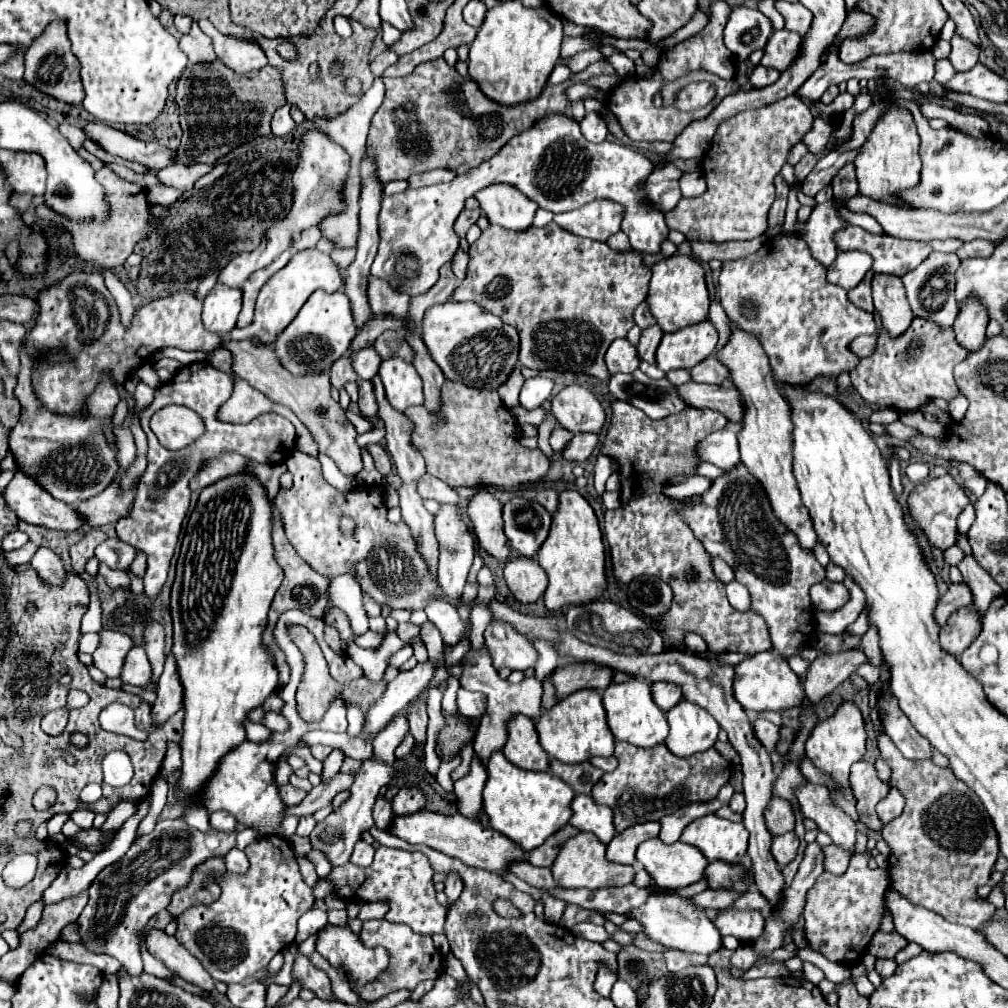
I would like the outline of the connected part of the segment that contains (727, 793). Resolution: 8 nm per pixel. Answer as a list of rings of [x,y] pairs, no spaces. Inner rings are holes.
[[[727,783],[721,791],[719,791],[719,797],[709,801],[709,803],[701,803],[701,805],[685,805],[685,809],[679,809],[677,813],[671,813],[671,815],[665,815],[661,819],[661,833],[659,833],[659,839],[663,843],[675,843],[683,829],[703,817],[703,815],[709,815],[709,813],[715,813],[719,807],[725,807],[729,803],[729,799],[733,797],[733,787]]]

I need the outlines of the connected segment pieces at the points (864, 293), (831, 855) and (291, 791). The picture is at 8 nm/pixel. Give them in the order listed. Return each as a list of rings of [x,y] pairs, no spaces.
[[[869,271],[869,273],[865,275],[865,279],[861,281],[861,285],[857,285],[855,289],[849,291],[849,301],[851,301],[853,305],[857,305],[859,309],[869,311],[869,313],[875,311],[873,299],[871,299],[871,279],[873,279],[873,271]]]
[[[837,845],[823,847],[823,853],[825,853],[825,871],[829,871],[833,875],[845,873],[845,869],[849,865],[849,853],[839,849]]]
[[[285,785],[279,789],[279,795],[281,799],[287,803],[287,805],[299,805],[303,801],[303,791],[301,789],[295,789],[293,785]]]

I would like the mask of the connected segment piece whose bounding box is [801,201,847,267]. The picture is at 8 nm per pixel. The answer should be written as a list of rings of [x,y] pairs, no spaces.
[[[827,201],[825,205],[817,205],[811,213],[811,217],[805,223],[805,229],[801,231],[801,237],[807,241],[811,255],[821,261],[821,265],[829,267],[837,257],[837,247],[833,243],[833,233],[847,223],[839,219],[835,207],[835,201]]]

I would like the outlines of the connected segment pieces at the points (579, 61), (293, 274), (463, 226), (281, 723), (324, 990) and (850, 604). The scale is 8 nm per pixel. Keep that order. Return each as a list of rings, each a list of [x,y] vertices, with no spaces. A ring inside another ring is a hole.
[[[589,49],[589,51],[583,51],[583,53],[577,53],[570,58],[561,59],[562,64],[566,64],[572,73],[579,73],[591,63],[597,63],[597,61],[603,61],[603,53],[597,51],[597,49]]]
[[[317,247],[297,251],[291,257],[291,261],[263,285],[263,289],[257,297],[253,323],[245,329],[233,329],[231,333],[227,333],[223,337],[223,341],[235,341],[235,339],[241,341],[241,339],[249,339],[249,337],[259,337],[261,343],[271,343],[277,337],[277,333],[281,333],[285,329],[285,325],[289,325],[289,321],[297,315],[297,311],[303,307],[303,303],[315,289],[339,291],[343,285],[345,283],[343,283],[341,271],[339,271],[339,267],[335,267],[335,263],[329,255],[321,253]]]
[[[463,209],[463,211],[461,211],[461,215],[459,215],[459,217],[457,217],[457,221],[455,221],[455,233],[457,233],[459,237],[463,237],[463,235],[467,233],[469,225],[471,225],[471,223],[475,223],[479,215],[481,215],[481,213],[479,213],[479,209],[477,209],[477,211]]]
[[[267,713],[265,715],[265,727],[269,727],[271,731],[287,731],[289,721],[285,721],[285,717],[279,713]]]
[[[299,955],[295,959],[291,975],[293,975],[295,983],[301,983],[301,989],[313,991],[315,997],[321,997],[325,1001],[337,999],[335,993],[333,993],[333,989],[331,989],[331,981],[329,981],[327,973],[321,971],[321,969],[315,969],[307,957]]]
[[[845,577],[843,583],[849,587],[851,599],[849,599],[841,609],[837,609],[837,611],[829,611],[829,613],[817,611],[817,615],[815,615],[817,625],[819,625],[817,629],[823,631],[823,633],[841,635],[841,633],[845,631],[845,627],[847,627],[849,623],[853,623],[853,621],[859,617],[859,613],[863,611],[863,607],[865,607],[865,595],[863,595],[863,591],[859,589],[859,585],[855,585],[849,577]]]

